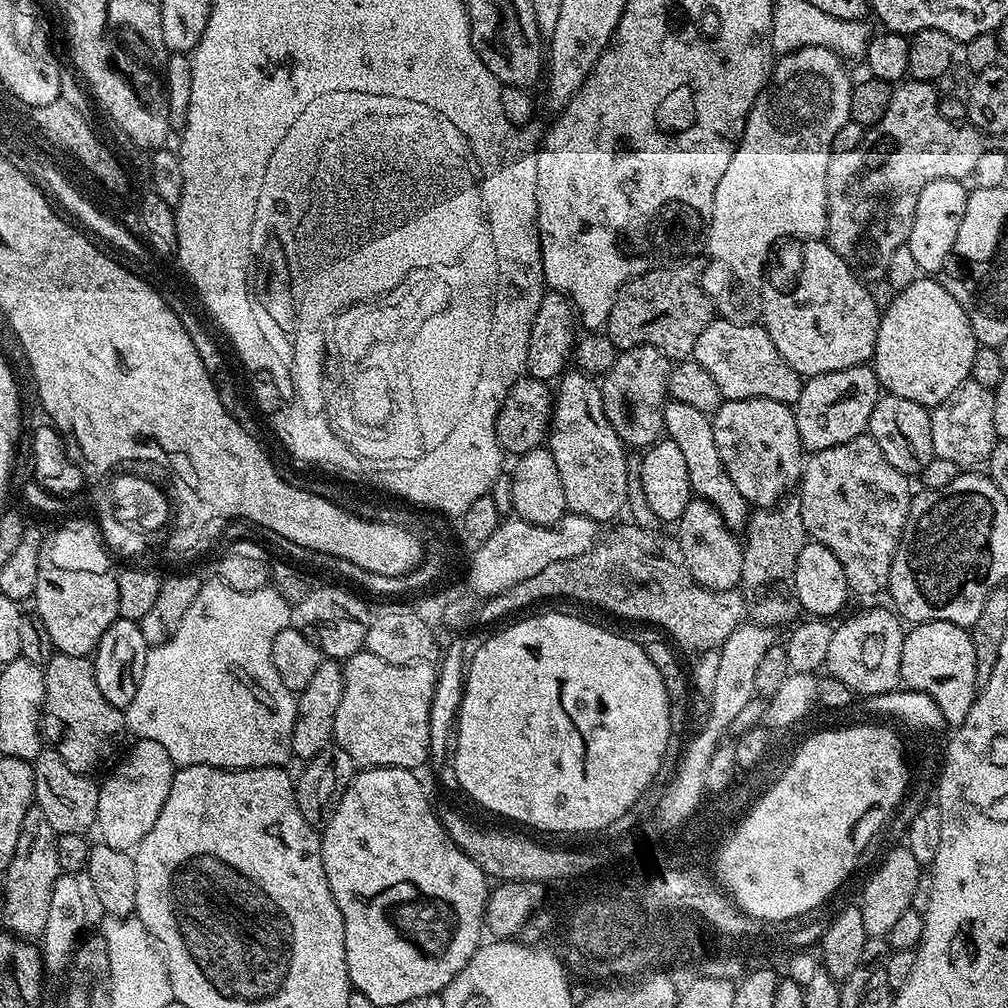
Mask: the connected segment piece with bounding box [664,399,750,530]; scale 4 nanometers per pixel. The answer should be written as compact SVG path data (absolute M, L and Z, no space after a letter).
M669 399L664 405L664 432L667 439L672 440L678 450L682 450L693 493L707 504L712 504L714 510L722 514L729 528L743 529L750 515L750 505L746 498L742 498L738 486L734 486L730 474L726 474L726 466L722 466L722 457L714 443L712 416L702 410L694 410L694 406L686 406L686 402Z

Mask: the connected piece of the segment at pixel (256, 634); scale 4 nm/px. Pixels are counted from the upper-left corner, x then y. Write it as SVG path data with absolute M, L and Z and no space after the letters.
M201 586L196 595L196 600L190 602L190 610L186 610L186 618L182 618L182 626L178 626L178 630L174 634L174 638L170 638L165 644L157 644L149 647L148 657L146 658L146 670L142 670L142 682L138 682L138 694L134 694L134 702L130 702L130 706L126 710L126 728L129 733L133 732L133 737L142 740L153 740L158 742L158 746L162 746L162 750L166 750L166 754L170 754L173 765L176 766L198 766L199 764L209 764L215 768L257 768L258 766L266 766L267 764L275 764L277 766L287 765L287 760L292 756L292 731L294 730L294 722L296 721L296 701L297 697L286 686L282 686L282 678L278 678L278 670L274 670L274 658L272 657L272 643L276 635L282 629L289 627L290 624L290 608L282 598L282 594L273 591L270 597L268 594L261 595L259 599L252 594L241 594L231 590L219 590L220 592L208 592L208 588Z

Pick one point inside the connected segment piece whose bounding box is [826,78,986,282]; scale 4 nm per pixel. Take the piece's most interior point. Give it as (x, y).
(872, 190)

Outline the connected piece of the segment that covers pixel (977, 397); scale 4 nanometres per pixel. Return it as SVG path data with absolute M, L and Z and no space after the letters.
M969 379L961 388L954 390L950 398L931 409L930 438L934 442L933 456L946 458L961 469L972 470L990 458L998 442L994 426L994 392Z

